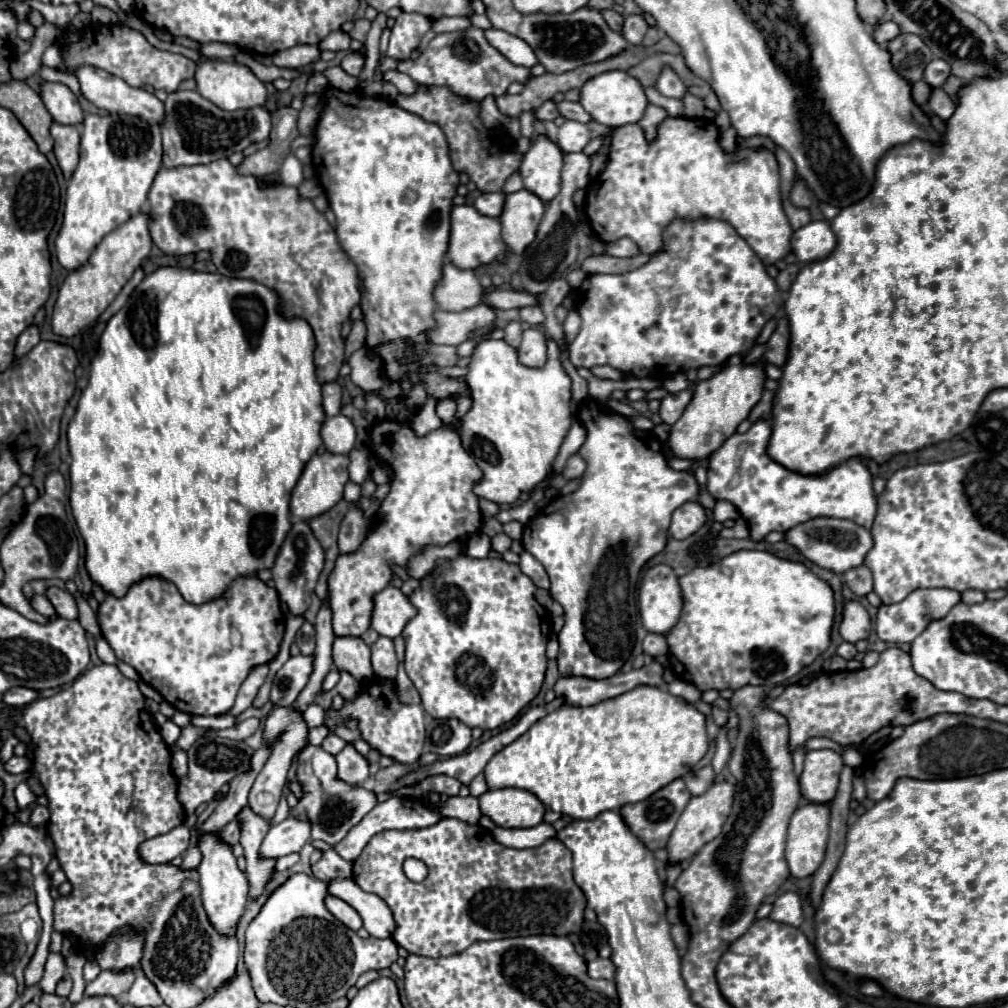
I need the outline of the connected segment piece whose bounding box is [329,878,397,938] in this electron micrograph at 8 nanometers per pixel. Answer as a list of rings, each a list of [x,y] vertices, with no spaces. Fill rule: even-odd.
[[[353,878],[347,880],[331,880],[329,882],[329,894],[345,900],[349,906],[353,906],[361,920],[363,928],[373,938],[393,938],[393,932],[397,928],[393,914],[389,906],[375,894],[363,892]]]

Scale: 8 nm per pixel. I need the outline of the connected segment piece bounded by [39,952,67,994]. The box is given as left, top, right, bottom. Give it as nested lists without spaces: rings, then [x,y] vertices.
[[[51,952],[51,954],[47,956],[45,974],[43,974],[41,982],[39,982],[41,988],[43,988],[45,992],[53,994],[57,982],[59,982],[61,978],[65,978],[65,970],[67,970],[67,966],[65,966],[65,958],[63,958],[61,954],[53,954],[53,952]]]

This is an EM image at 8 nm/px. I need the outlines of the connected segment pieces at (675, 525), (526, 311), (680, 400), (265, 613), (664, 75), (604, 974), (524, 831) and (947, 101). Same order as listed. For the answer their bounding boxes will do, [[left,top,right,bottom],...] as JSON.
[[669,502,707,540],[519,306,545,326],[659,390,693,424],[97,574,285,716],[655,66,685,98],[589,958,615,980],[493,822,555,848],[929,88,955,120]]

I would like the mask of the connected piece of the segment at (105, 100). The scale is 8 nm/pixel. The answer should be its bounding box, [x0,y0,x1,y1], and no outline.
[75,66,165,126]

